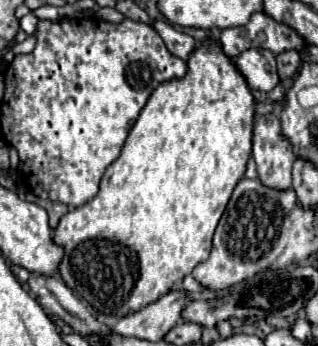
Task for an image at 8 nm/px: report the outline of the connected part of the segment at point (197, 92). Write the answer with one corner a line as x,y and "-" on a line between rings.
206,38
202,46
192,50
186,66
188,72
182,78
162,82
152,92
126,138
122,154
108,166
100,192
84,206
64,214
54,230
54,242
64,246
62,280
92,308
116,318
156,302
208,258
214,230
252,156
256,100
232,58
222,52
216,40

